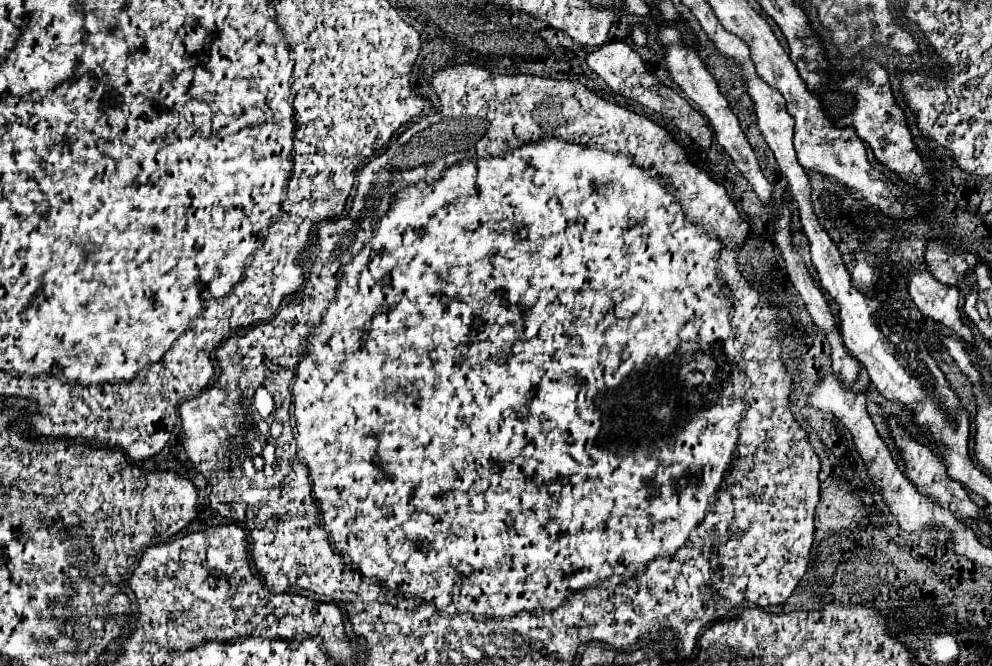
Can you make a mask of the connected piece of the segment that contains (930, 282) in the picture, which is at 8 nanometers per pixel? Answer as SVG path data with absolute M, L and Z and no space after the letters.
M928 269L918 273L906 273L908 295L926 319L932 319L944 327L950 327L964 343L974 345L974 337L968 325L960 317L960 293L956 287L942 285L932 277Z

